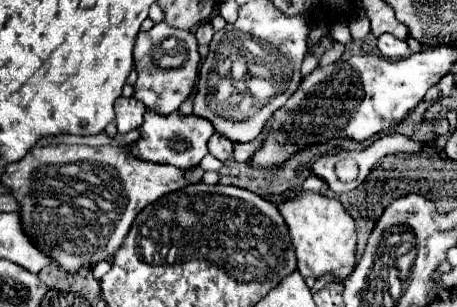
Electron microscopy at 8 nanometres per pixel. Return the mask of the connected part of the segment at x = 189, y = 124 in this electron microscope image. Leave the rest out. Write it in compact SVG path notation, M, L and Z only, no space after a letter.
M146 111L144 123L140 127L140 137L132 143L132 153L134 157L150 163L160 163L160 165L174 165L178 169L192 169L196 167L202 157L208 153L208 139L214 133L214 127L208 119L198 117L198 115L182 115L180 111L160 115L158 111Z

